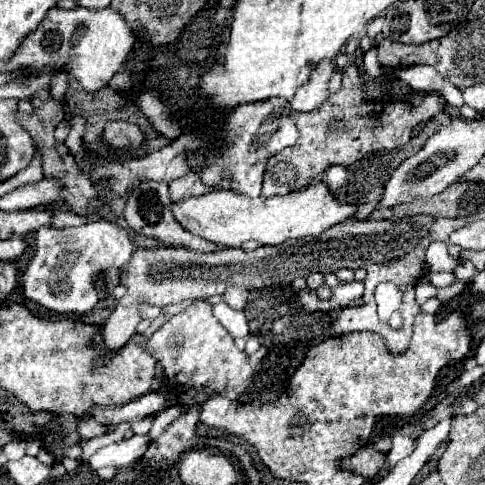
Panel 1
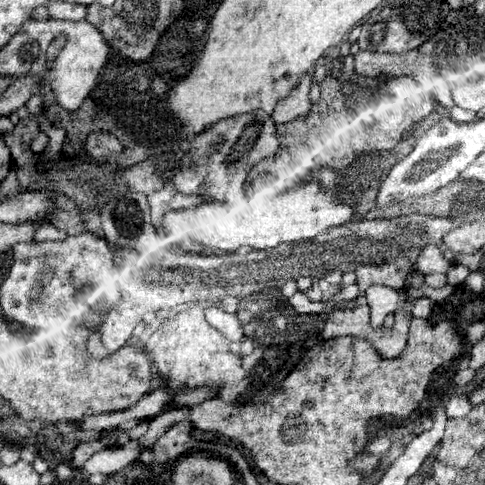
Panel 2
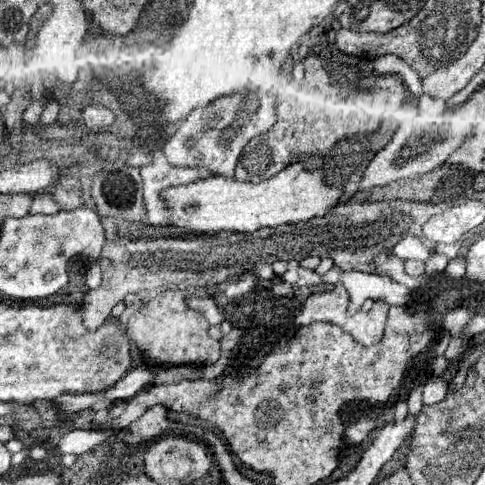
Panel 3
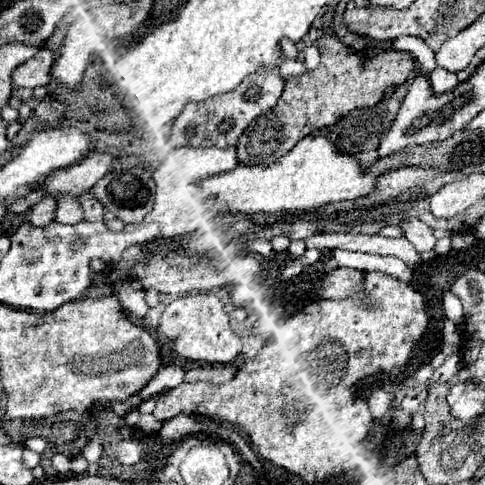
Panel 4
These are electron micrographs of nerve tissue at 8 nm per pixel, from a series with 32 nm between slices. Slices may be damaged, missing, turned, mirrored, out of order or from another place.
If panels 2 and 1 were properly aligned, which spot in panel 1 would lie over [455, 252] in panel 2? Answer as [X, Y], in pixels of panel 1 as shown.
[463, 250]

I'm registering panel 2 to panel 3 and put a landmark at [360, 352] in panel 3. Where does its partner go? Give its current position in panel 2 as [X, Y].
[384, 366]

